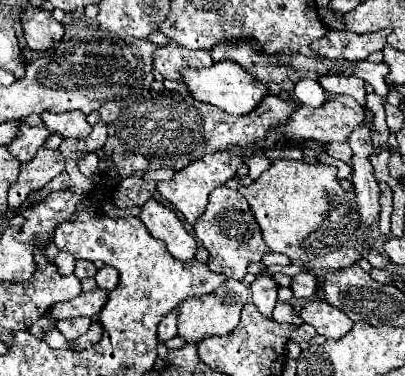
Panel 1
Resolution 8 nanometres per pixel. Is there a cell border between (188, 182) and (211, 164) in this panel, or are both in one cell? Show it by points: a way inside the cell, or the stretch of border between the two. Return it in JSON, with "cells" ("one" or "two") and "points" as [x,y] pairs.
{"cells":"one","points":[[193,184]]}

